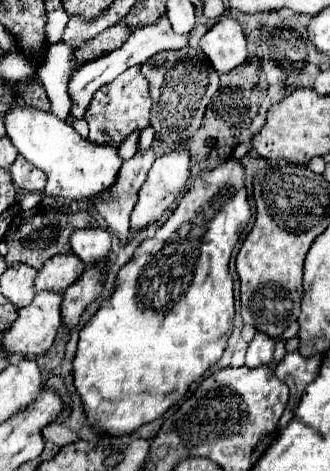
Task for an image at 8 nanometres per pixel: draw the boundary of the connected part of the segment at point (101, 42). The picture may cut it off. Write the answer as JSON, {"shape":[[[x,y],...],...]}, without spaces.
{"shape":[[[118,22],[118,24],[110,26],[110,28],[106,28],[106,30],[104,30],[102,34],[98,34],[96,38],[84,42],[80,48],[76,48],[74,56],[76,56],[78,62],[82,62],[82,58],[84,58],[84,60],[92,60],[94,56],[100,56],[102,52],[104,52],[104,54],[106,54],[106,52],[112,52],[112,50],[120,48],[120,46],[128,40],[130,32],[132,32],[132,30],[130,30],[130,26],[128,26],[126,22]]]}

